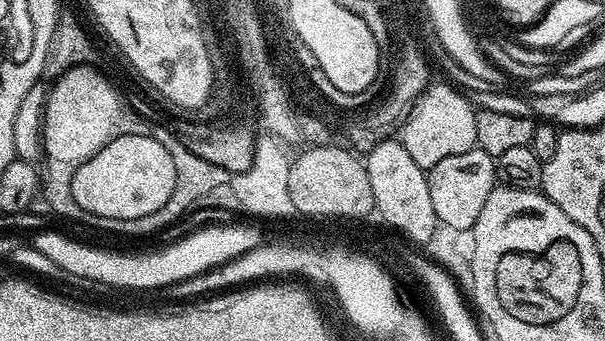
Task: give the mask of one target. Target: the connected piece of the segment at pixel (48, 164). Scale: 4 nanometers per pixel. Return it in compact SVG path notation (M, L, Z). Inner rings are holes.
M77 67L65 70L59 77L55 78L56 85L46 97L44 106L44 156L42 158L42 199L56 212L56 217L63 219L70 213L70 223L75 223L82 217L82 227L88 227L88 219L91 212L82 207L74 207L74 195L68 195L64 191L64 183L69 183L68 179L74 179L78 167L86 163L88 157L98 155L106 143L118 139L123 133L128 133L128 109L129 102L124 102L120 98L120 93L99 73L95 67Z

